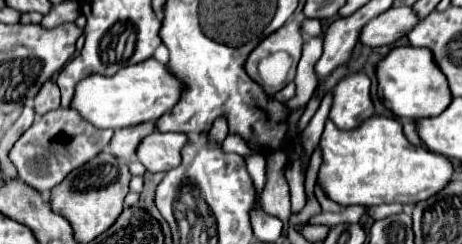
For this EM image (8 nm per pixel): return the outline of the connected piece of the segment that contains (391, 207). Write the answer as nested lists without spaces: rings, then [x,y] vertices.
[[[398,203],[382,204],[380,206],[368,207],[366,211],[374,220],[384,219],[390,215],[398,214],[403,211],[403,206]]]

